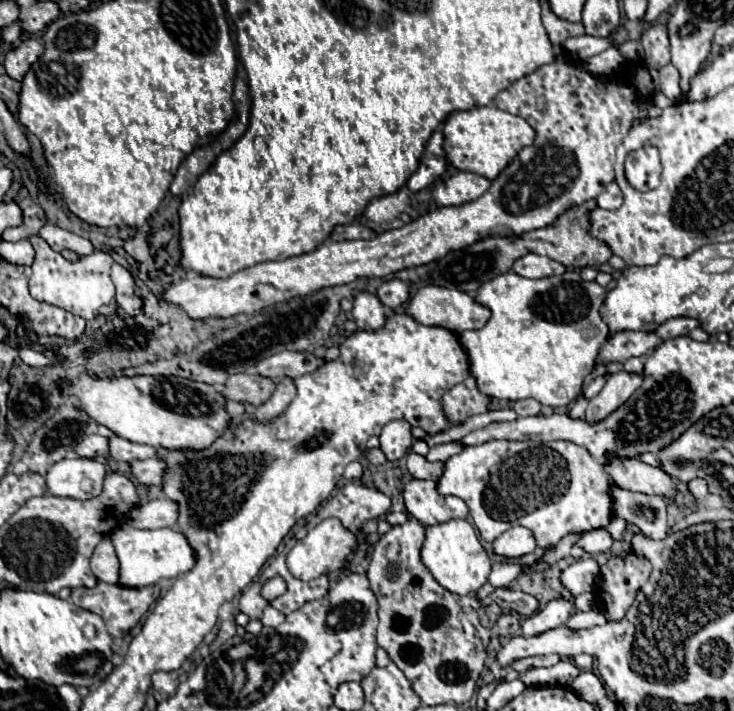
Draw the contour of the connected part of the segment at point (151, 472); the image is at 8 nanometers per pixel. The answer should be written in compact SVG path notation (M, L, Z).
M150 458L150 460L136 460L136 462L130 462L132 466L132 474L136 476L136 480L140 484L146 484L146 486L160 486L162 480L164 480L164 462L160 462L160 458Z

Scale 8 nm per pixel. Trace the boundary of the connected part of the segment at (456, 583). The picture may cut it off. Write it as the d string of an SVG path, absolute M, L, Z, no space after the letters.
M450 520L444 524L428 526L426 542L422 546L422 562L442 588L460 596L476 594L488 582L492 570L492 562L486 550L482 548L476 530L466 520Z

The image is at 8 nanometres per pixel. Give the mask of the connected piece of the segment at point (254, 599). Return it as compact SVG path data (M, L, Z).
M250 584L242 596L240 596L240 610L244 614L248 614L248 618L260 618L262 616L262 610L266 608L266 600L260 596L260 588L262 586L256 586L256 584Z

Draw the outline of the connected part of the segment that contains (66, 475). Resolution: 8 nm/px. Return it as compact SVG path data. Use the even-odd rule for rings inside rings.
M64 458L46 474L46 490L54 496L88 500L102 492L106 466L92 458Z

